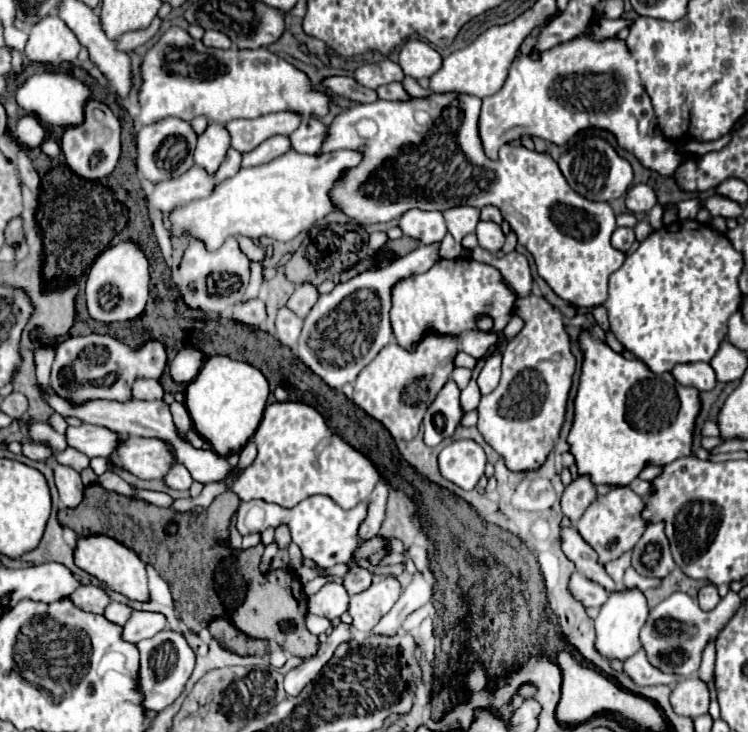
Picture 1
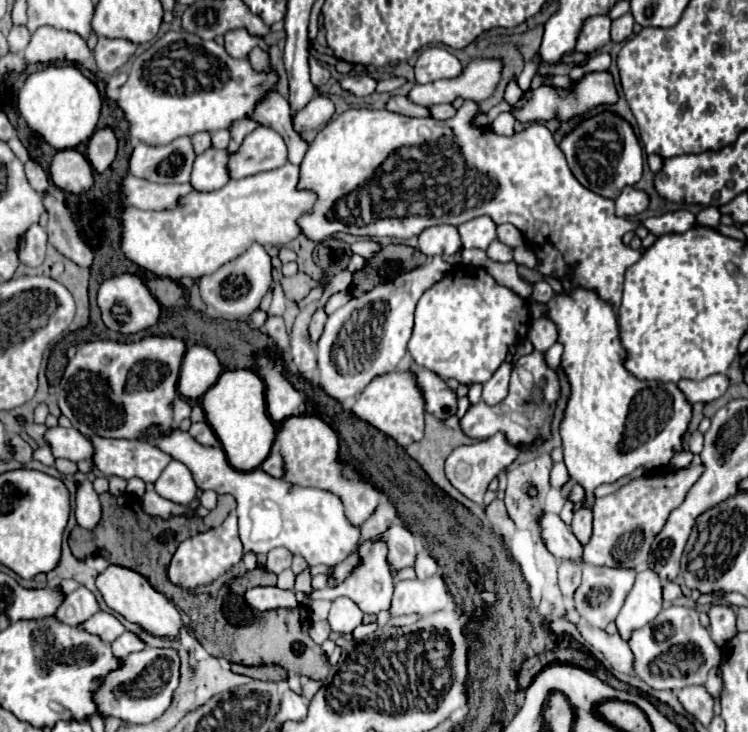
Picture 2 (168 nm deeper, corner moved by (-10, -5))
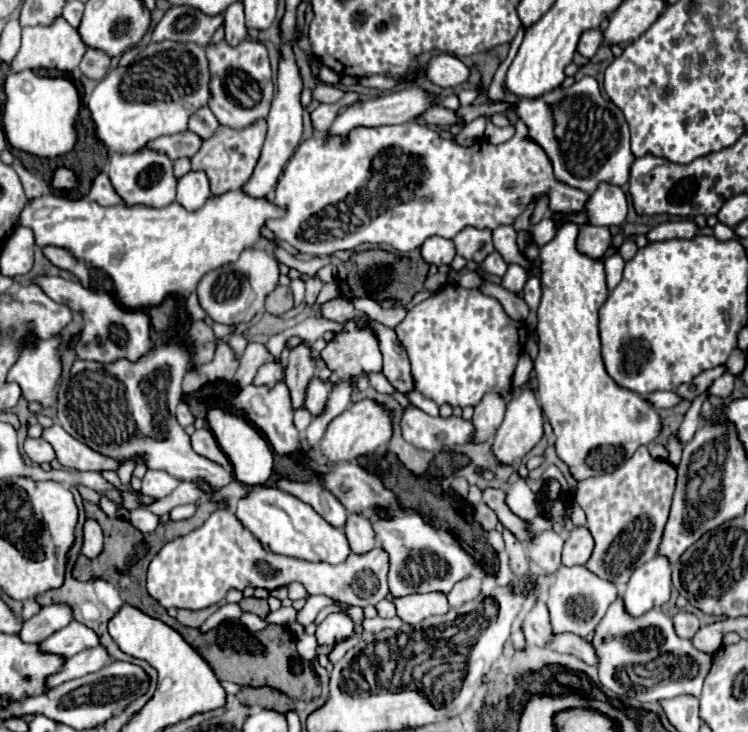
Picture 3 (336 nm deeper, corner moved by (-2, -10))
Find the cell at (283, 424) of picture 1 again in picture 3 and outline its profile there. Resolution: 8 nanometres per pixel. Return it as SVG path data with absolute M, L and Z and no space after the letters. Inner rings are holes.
M348 515L344 533L348 537L352 553L356 555L368 553L372 551L372 547L376 547L376 535L374 535L372 523L364 515Z

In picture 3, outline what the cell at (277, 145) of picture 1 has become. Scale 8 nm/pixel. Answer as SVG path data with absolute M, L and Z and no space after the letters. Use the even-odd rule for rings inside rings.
M258 119L256 123L236 131L232 127L224 127L220 125L220 131L216 131L216 135L210 135L208 139L202 139L202 147L196 155L190 157L190 165L192 165L192 171L204 171L208 181L210 181L210 191L212 195L224 195L228 191L234 191L234 189L240 189L252 175L254 167L256 167L256 161L260 157L260 149L262 149L262 143L264 143L264 135L266 135L266 121L264 119ZM214 149L214 159L216 159L216 165L214 167L206 167L202 163L204 155L208 155L210 151Z

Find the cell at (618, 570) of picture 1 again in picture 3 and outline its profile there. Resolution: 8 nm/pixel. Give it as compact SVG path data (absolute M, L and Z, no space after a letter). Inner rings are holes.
M562 565L554 573L554 583L548 593L548 613L550 613L552 633L554 635L574 633L580 637L588 637L596 629L596 625L600 623L600 619L604 617L604 613L608 611L608 607L614 603L616 597L618 597L616 587L596 577L586 567L564 567Z

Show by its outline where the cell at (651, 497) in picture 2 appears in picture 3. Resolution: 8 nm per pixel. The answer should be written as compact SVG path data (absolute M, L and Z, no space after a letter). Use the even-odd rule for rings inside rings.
M640 447L628 463L612 473L588 477L576 485L576 503L584 509L596 547L586 567L600 579L624 589L632 571L658 553L670 501L676 485L676 469L664 459L654 459L648 447Z

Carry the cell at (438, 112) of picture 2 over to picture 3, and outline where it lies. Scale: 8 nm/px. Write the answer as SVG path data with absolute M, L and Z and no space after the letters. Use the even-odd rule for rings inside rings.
M582 77L568 89L554 89L538 99L520 99L518 103L496 101L490 105L460 107L456 113L466 121L476 117L490 119L492 115L514 113L526 127L530 137L548 153L554 163L554 177L560 183L592 193L598 183L606 181L612 185L624 185L630 175L634 155L630 151L628 123L622 111L602 95L600 85L594 77Z

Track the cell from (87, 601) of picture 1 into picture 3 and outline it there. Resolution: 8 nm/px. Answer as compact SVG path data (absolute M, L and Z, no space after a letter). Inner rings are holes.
M68 605L42 607L32 619L22 623L18 637L24 643L42 643L46 637L66 627L70 621L72 621L72 611Z

